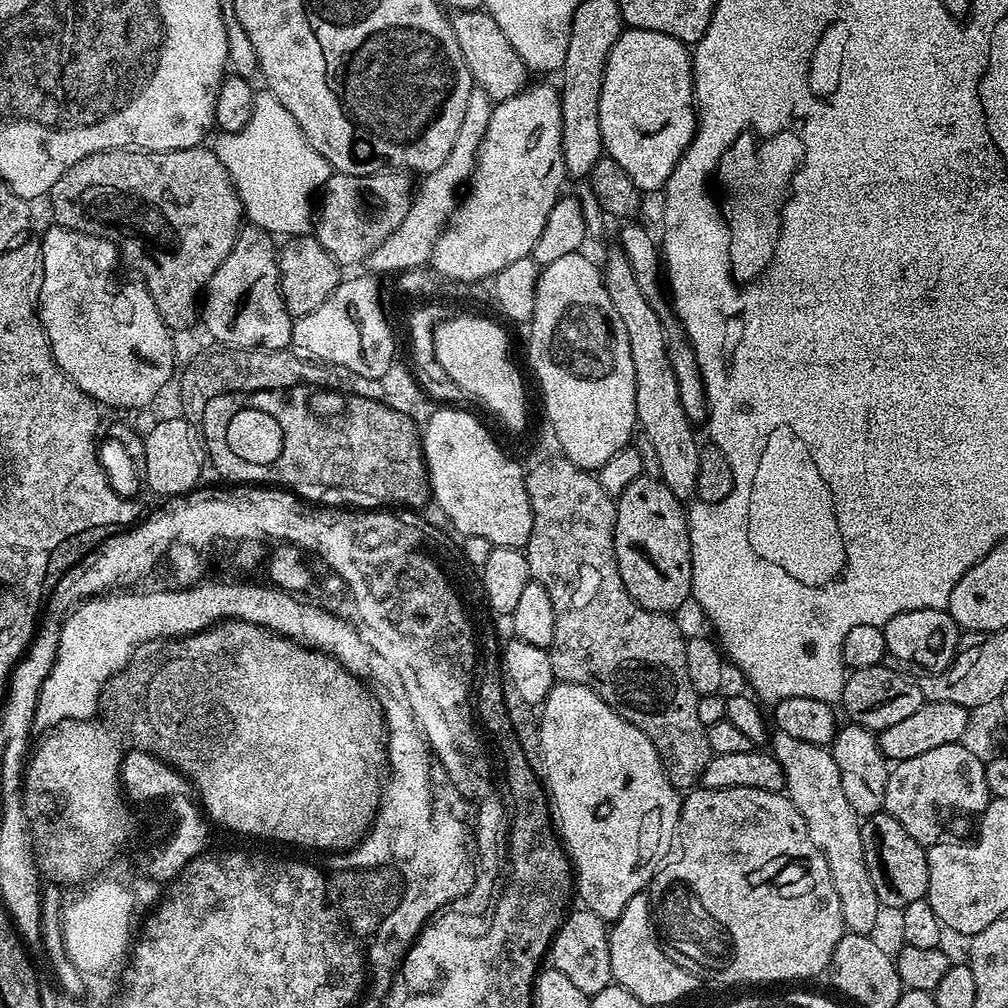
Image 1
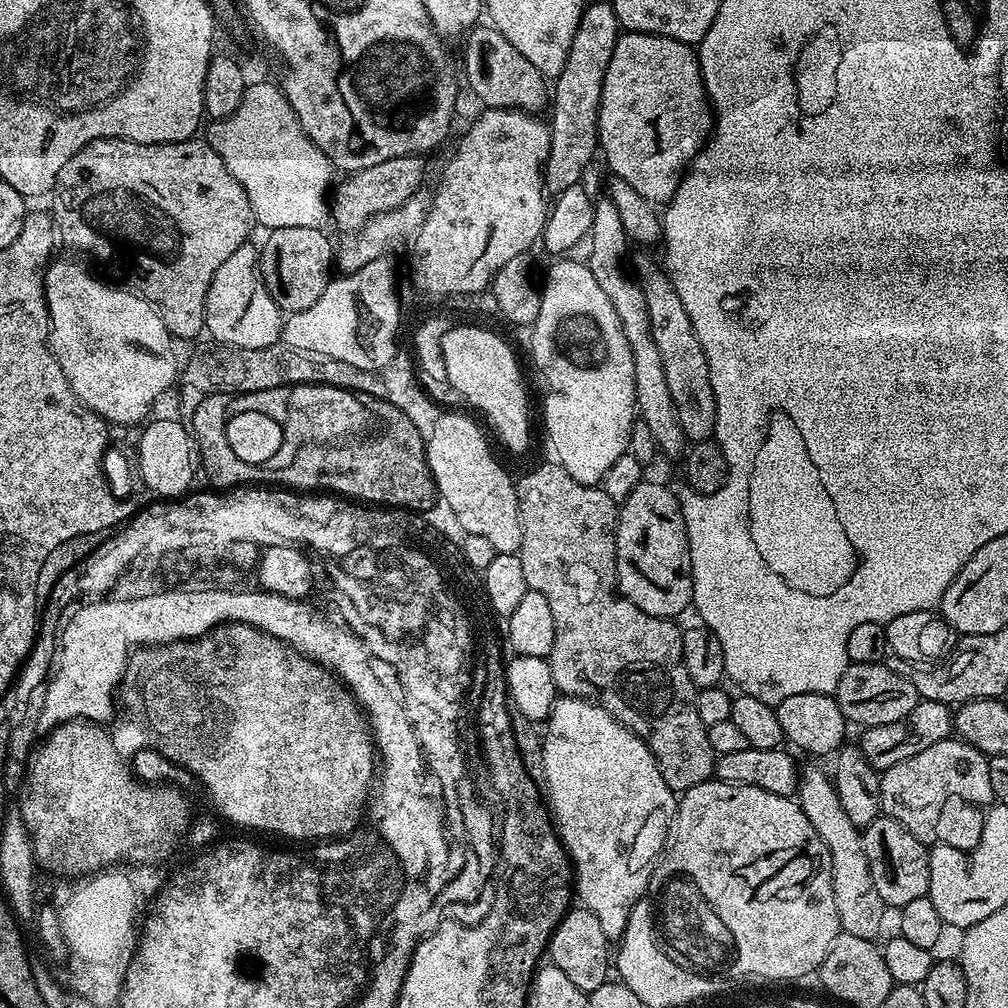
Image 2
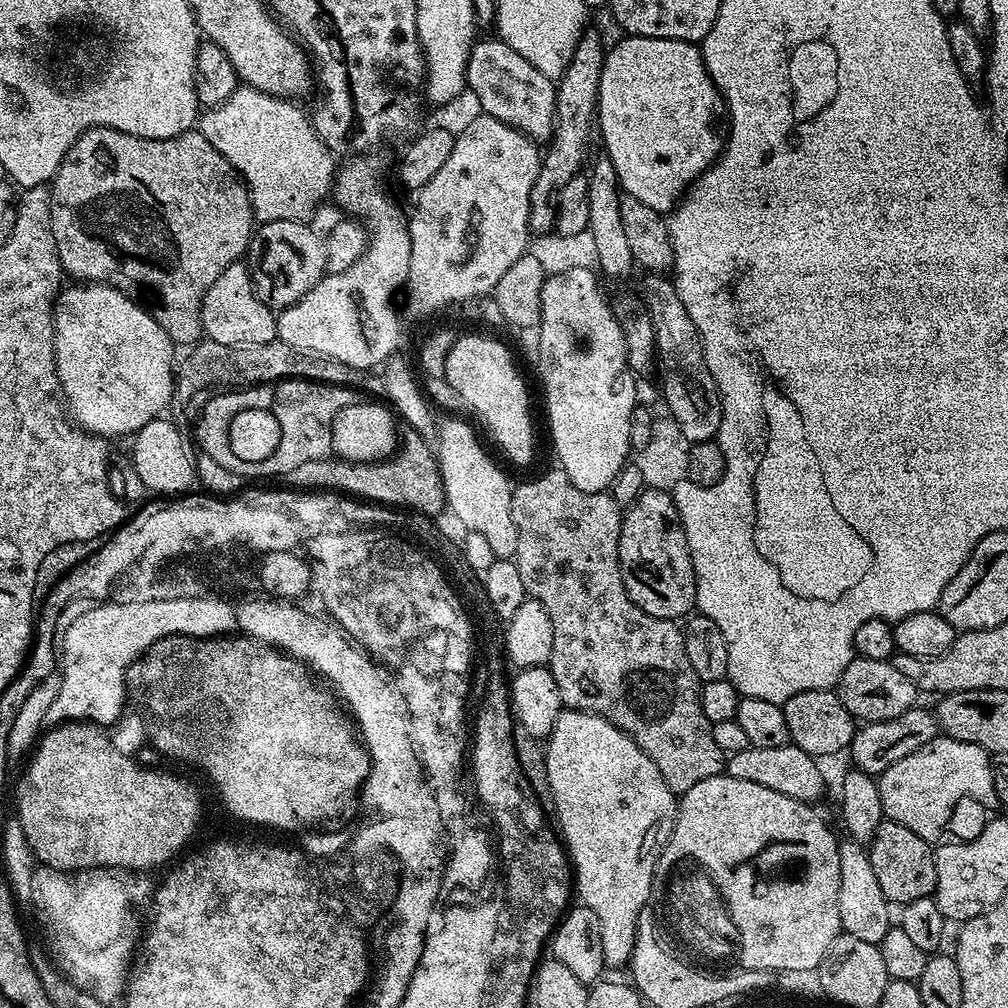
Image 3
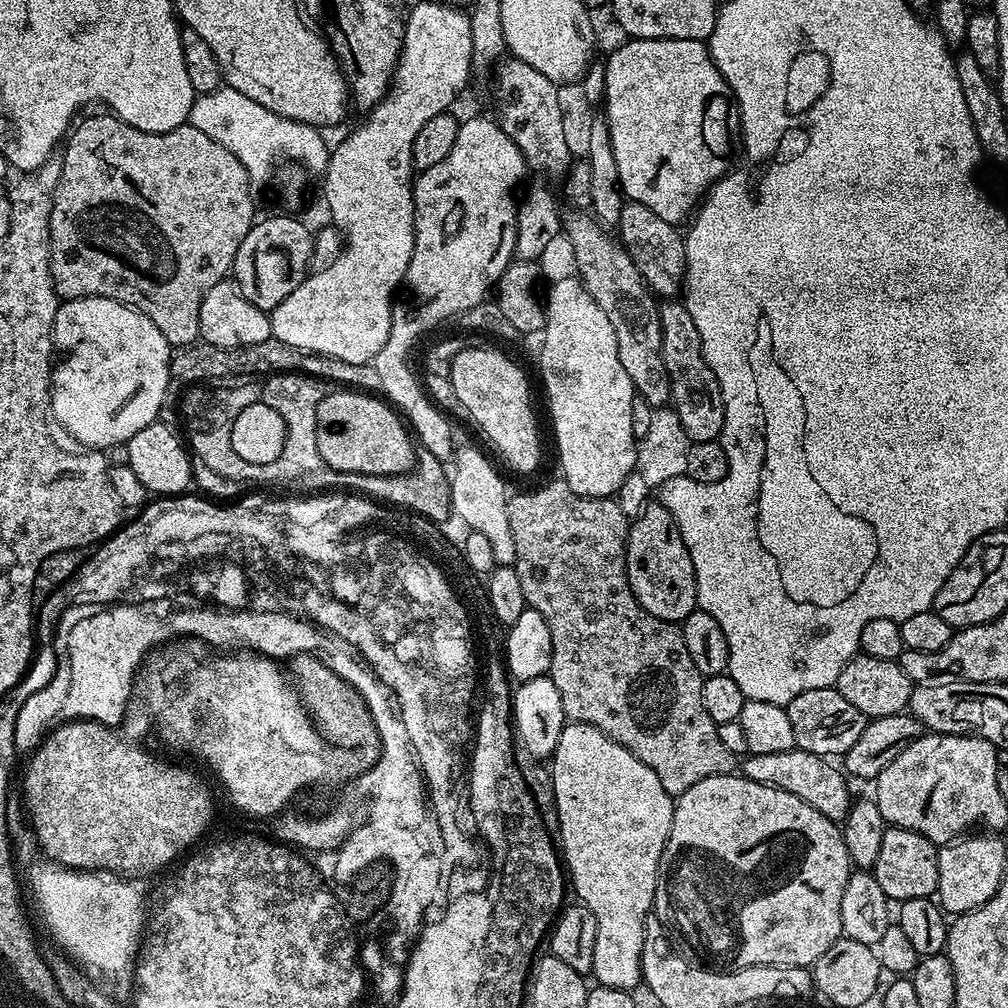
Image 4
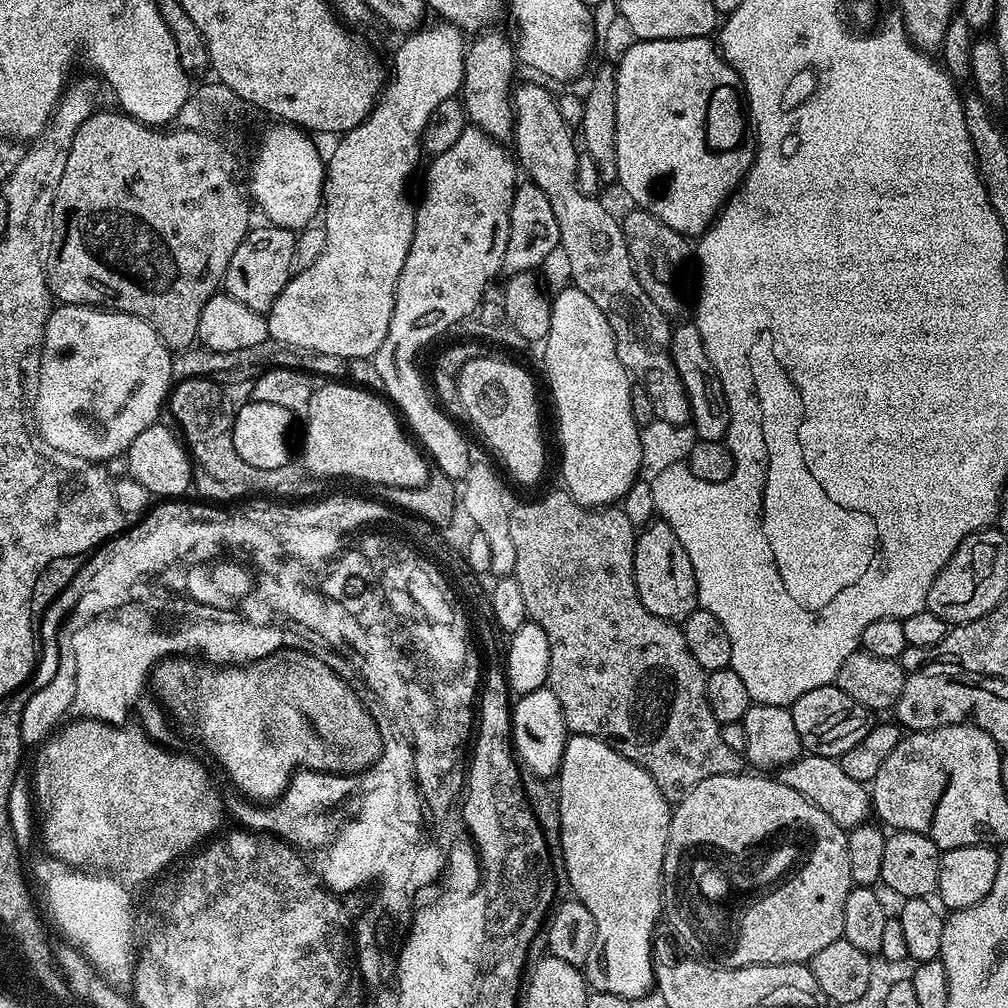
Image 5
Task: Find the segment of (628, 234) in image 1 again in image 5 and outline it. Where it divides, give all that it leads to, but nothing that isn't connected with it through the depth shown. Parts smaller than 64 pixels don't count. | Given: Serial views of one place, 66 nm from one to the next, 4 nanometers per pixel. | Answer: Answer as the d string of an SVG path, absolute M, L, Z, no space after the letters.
M695 322L677 323L670 338L670 355L678 370L678 378L682 378L682 386L686 386L686 394L690 398L692 418L690 427L702 440L724 440L732 415L728 409L728 399L724 393L722 382L718 378L718 370L714 370L714 362L710 362L710 354L702 342L702 334Z

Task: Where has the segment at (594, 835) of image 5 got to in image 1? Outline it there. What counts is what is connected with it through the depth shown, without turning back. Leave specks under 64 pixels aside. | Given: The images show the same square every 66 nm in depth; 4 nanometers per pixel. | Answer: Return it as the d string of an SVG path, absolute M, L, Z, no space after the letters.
M553 684L538 719L544 751L542 783L548 794L556 834L574 869L575 891L584 899L581 900L583 907L611 922L626 910L626 902L634 894L651 885L656 871L669 859L680 822L681 793L666 778L650 738L602 702L594 690L577 684Z

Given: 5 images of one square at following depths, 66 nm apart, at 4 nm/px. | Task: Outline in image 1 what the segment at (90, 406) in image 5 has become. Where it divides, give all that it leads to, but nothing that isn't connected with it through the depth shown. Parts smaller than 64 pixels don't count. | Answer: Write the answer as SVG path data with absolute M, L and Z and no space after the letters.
M52 226L52 229L45 234L44 240L41 239L39 241L39 245L40 273L38 276L38 311L44 332L48 336L48 344L52 348L52 357L56 359L57 366L59 366L87 396L91 396L97 405L105 406L104 404L109 404L112 408L130 408L130 410L144 408L151 402L151 399L154 398L154 394L158 394L158 392L162 390L162 386L166 386L173 379L172 367L176 364L176 348L172 345L174 336L169 328L164 325L164 320L158 314L158 310L154 306L154 298L150 298L148 289L144 287L143 283L123 284L123 282L112 273L116 268L116 260L118 261L118 249L115 244L111 244L108 240L103 240L90 234L75 232L69 228Z

